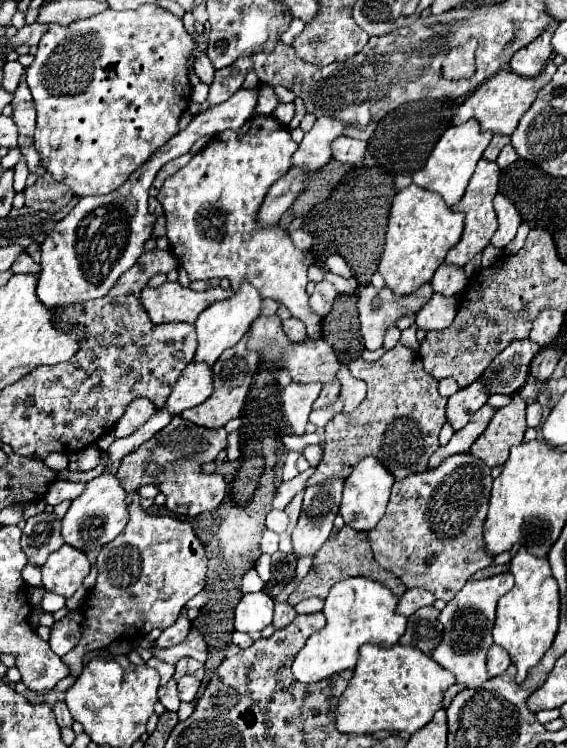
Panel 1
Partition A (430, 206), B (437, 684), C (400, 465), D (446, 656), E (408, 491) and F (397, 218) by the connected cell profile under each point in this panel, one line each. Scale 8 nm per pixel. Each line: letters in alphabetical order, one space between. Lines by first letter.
A F
B
C
D
E

